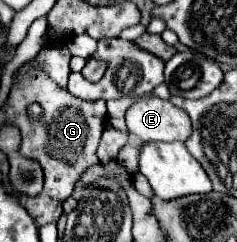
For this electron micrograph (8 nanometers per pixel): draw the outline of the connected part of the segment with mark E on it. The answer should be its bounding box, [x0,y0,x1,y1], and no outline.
[127,95,191,143]

